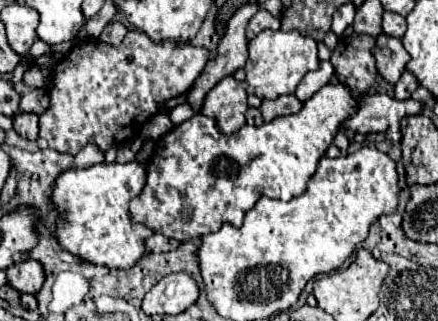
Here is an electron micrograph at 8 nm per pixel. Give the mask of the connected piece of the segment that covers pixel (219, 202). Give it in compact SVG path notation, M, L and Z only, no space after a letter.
M328 83L304 103L300 113L260 127L244 125L236 135L224 135L214 119L194 115L156 141L148 161L146 187L130 203L132 221L166 237L190 241L214 233L224 223L240 227L246 211L264 195L282 201L298 197L340 125L356 113L356 105L360 105L360 97L352 95L348 85Z

